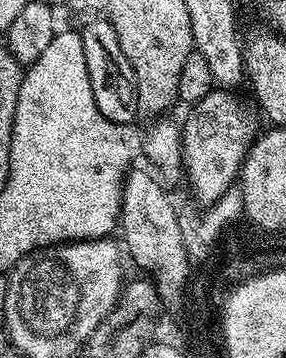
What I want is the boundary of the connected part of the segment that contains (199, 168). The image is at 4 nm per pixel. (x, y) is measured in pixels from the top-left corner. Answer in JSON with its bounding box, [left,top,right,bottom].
[181,89,259,205]

